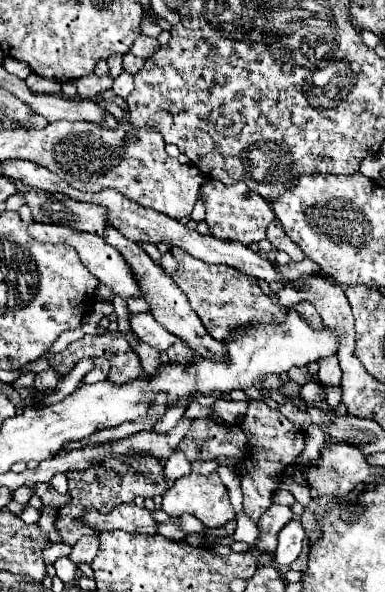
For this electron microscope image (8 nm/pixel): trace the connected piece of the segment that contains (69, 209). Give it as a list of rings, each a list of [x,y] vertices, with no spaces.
[[[35,189],[21,195],[25,197],[31,209],[33,221],[69,225],[79,231],[89,231],[95,235],[103,235],[103,229],[107,227],[103,209],[99,209],[97,205],[75,201],[63,193],[47,193]]]

